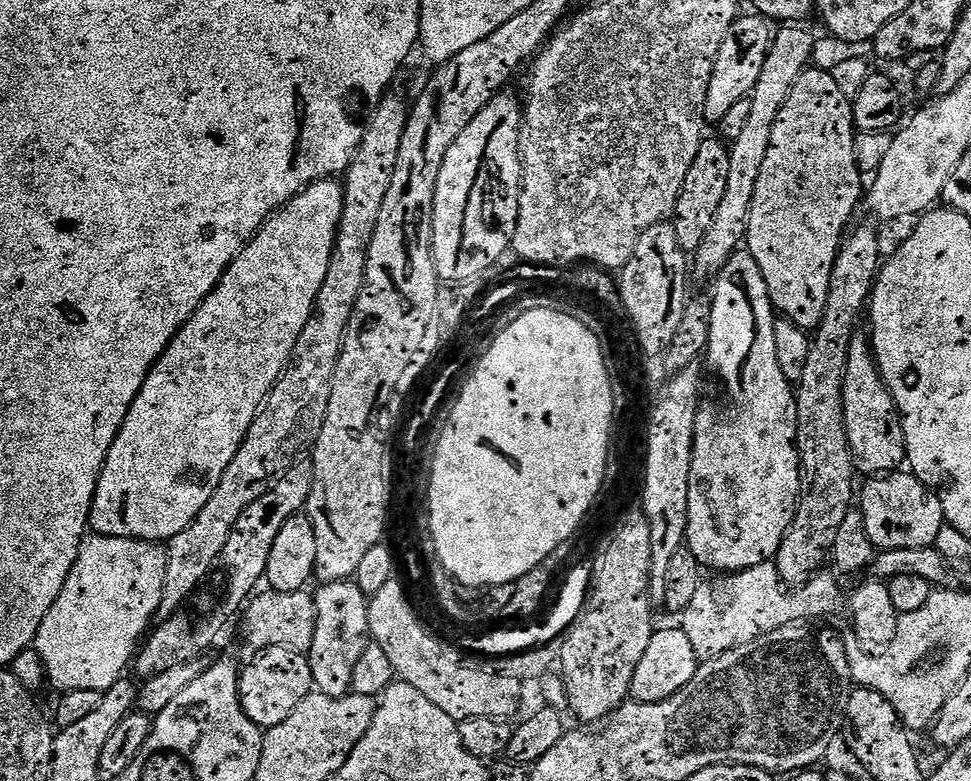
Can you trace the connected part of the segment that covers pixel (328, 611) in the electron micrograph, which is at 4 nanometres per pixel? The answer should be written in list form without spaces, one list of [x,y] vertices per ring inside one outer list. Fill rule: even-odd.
[[[355,579],[351,580],[330,580],[319,585],[320,589],[315,589],[314,599],[316,601],[316,626],[314,628],[314,642],[308,647],[307,657],[310,662],[310,670],[312,671],[313,685],[319,691],[330,694],[330,698],[342,698],[352,692],[352,683],[354,682],[354,670],[358,667],[358,660],[362,658],[362,654],[366,654],[370,643],[372,631],[370,630],[370,618],[368,617],[368,601],[369,597],[365,596],[364,591],[356,585]]]

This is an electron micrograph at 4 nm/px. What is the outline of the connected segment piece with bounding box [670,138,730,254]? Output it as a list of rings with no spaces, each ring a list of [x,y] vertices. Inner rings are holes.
[[[706,138],[698,146],[698,158],[694,158],[694,166],[686,173],[686,182],[682,182],[682,194],[676,203],[676,210],[670,222],[678,234],[678,246],[686,254],[695,254],[698,246],[702,246],[702,238],[706,238],[706,230],[714,222],[714,214],[718,214],[718,206],[726,195],[726,182],[730,178],[730,148],[720,140]]]

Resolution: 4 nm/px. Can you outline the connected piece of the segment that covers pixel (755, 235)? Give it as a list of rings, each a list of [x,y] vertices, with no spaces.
[[[816,67],[805,68],[804,73],[798,78],[798,82],[794,82],[794,86],[790,90],[790,98],[786,98],[786,102],[778,114],[778,122],[774,122],[774,134],[770,134],[770,150],[766,150],[766,162],[762,162],[762,170],[758,174],[758,186],[754,186],[754,202],[750,202],[750,222],[746,237],[746,251],[752,255],[754,262],[758,262],[758,270],[762,270],[762,274],[766,278],[766,286],[772,299],[773,309],[783,319],[805,330],[814,330],[822,322],[822,314],[826,310],[826,298],[830,298],[831,272],[834,270],[840,245],[844,243],[846,237],[846,229],[849,227],[848,219],[851,218],[856,203],[859,200],[861,203],[862,200],[862,192],[860,196],[862,173],[856,161],[855,142],[858,131],[853,116],[853,101],[846,98],[843,93],[845,85],[838,85],[832,77],[831,71],[824,69],[823,72],[822,69]]]

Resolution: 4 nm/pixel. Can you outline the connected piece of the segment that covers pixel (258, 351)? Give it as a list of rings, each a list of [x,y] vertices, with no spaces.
[[[329,178],[315,180],[309,188],[304,189],[283,208],[277,208],[269,216],[268,221],[258,229],[249,244],[244,245],[234,262],[222,274],[218,286],[198,306],[198,310],[185,322],[180,333],[170,342],[170,346],[160,356],[160,361],[150,370],[138,398],[130,406],[126,414],[126,422],[121,426],[114,446],[110,446],[110,454],[104,463],[100,481],[96,487],[96,497],[92,503],[92,519],[90,528],[95,535],[113,536],[114,538],[130,538],[131,540],[151,540],[153,542],[167,542],[182,534],[198,514],[202,514],[202,506],[210,502],[214,490],[218,490],[218,482],[222,482],[222,474],[226,474],[226,466],[234,462],[250,426],[256,421],[256,416],[263,408],[265,400],[272,392],[272,388],[284,375],[288,361],[295,352],[295,344],[303,328],[310,322],[315,310],[316,299],[323,283],[326,282],[326,272],[330,270],[332,251],[336,245],[336,232],[340,229],[340,219],[344,210],[344,186],[339,179]]]

